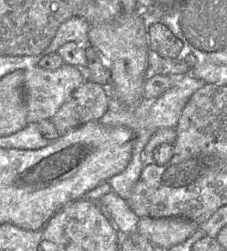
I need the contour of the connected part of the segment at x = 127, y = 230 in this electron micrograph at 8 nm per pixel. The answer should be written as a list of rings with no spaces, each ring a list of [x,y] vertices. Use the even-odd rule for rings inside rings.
[[[110,192],[94,202],[100,206],[103,214],[110,218],[119,232],[125,235],[137,233],[139,217],[131,210],[127,201],[115,192]]]

